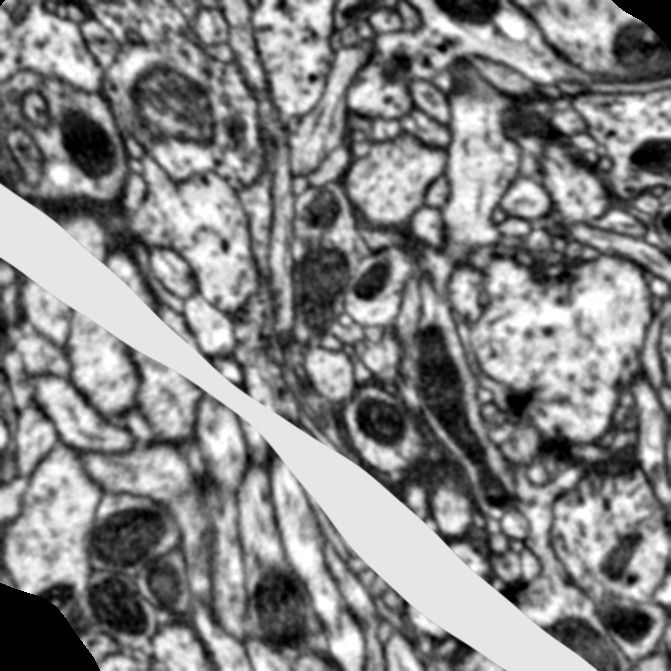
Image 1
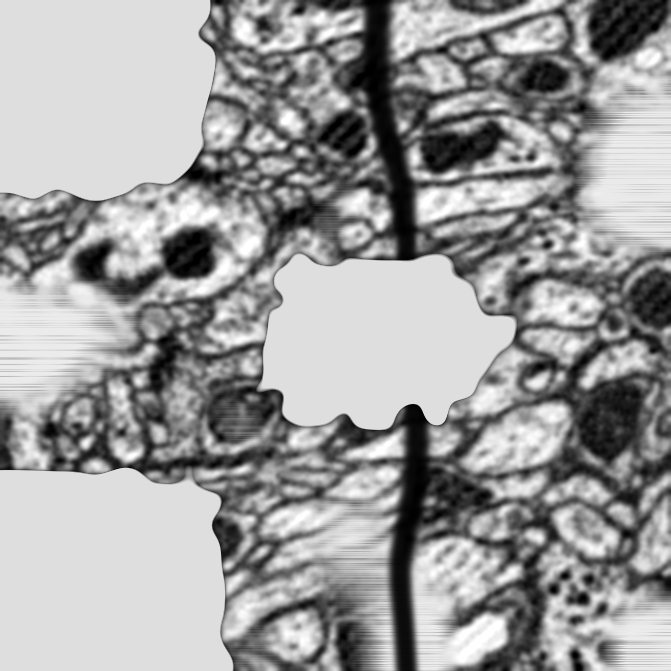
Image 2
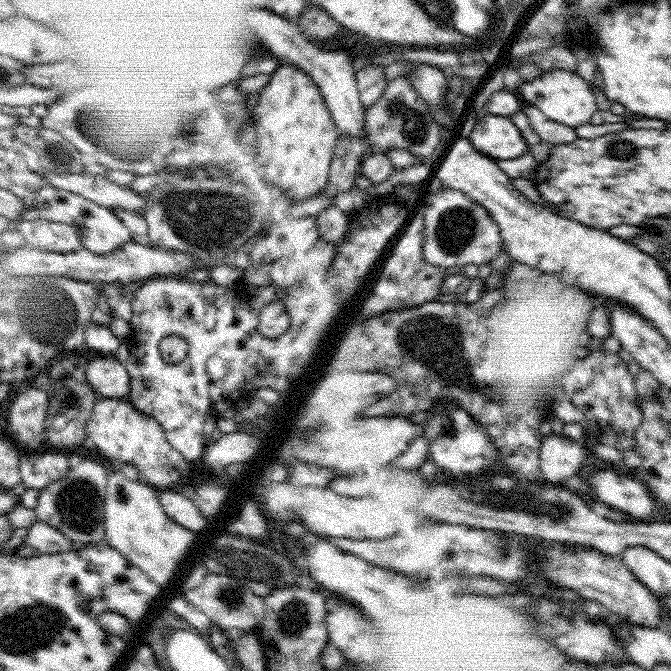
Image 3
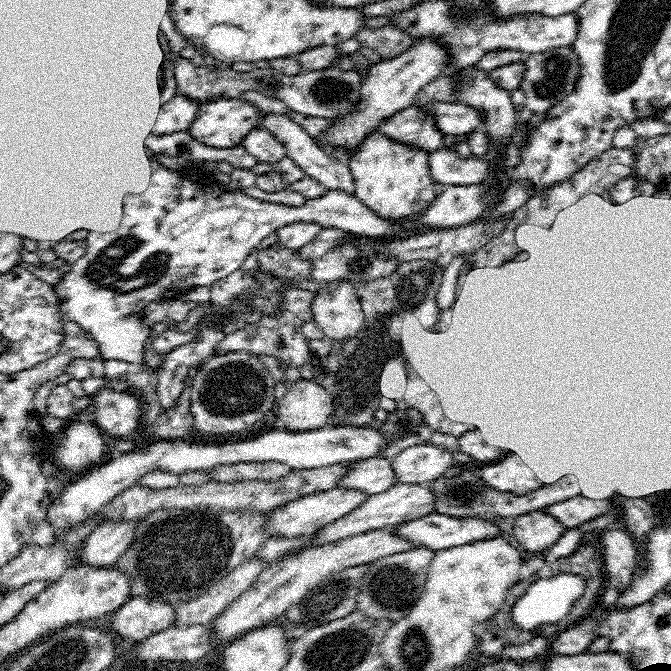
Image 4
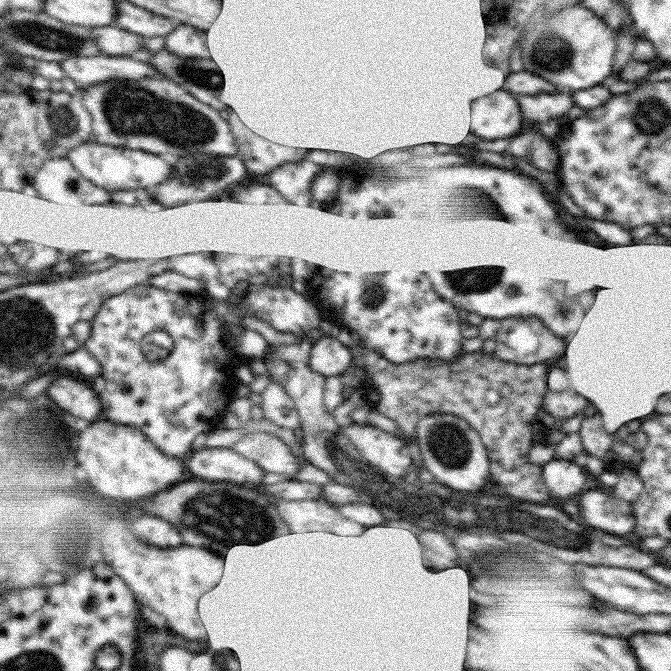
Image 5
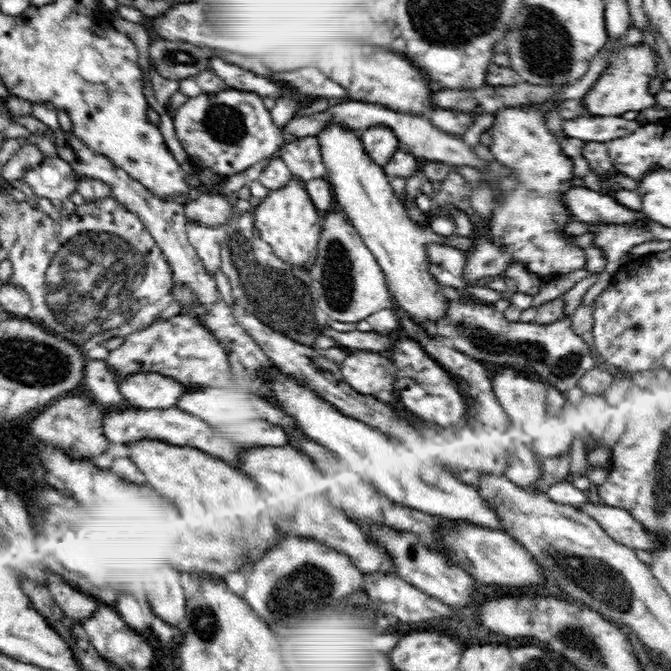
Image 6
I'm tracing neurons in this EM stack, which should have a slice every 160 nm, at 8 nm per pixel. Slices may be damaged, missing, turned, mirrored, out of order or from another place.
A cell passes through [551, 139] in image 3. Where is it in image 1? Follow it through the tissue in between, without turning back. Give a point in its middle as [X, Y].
[616, 220]

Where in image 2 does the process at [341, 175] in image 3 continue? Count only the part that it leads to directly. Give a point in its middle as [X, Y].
[352, 135]

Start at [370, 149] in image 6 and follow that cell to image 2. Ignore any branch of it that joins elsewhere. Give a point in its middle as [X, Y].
[259, 139]

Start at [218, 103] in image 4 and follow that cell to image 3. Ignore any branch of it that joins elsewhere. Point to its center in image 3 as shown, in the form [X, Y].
[496, 137]

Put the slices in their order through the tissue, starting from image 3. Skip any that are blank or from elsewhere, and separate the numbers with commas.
3, 5, 2, 4, 1, 6

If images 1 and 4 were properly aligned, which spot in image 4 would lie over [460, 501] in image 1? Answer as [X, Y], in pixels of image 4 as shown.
[133, 389]

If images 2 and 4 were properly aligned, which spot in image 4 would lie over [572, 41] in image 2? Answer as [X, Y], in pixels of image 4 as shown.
[606, 34]

